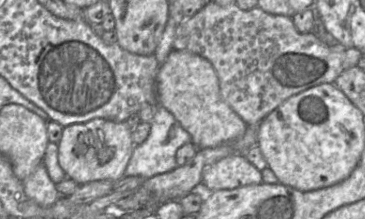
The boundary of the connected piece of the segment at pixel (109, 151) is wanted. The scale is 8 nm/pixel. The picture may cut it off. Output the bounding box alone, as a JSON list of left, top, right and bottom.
[58,118,134,185]

